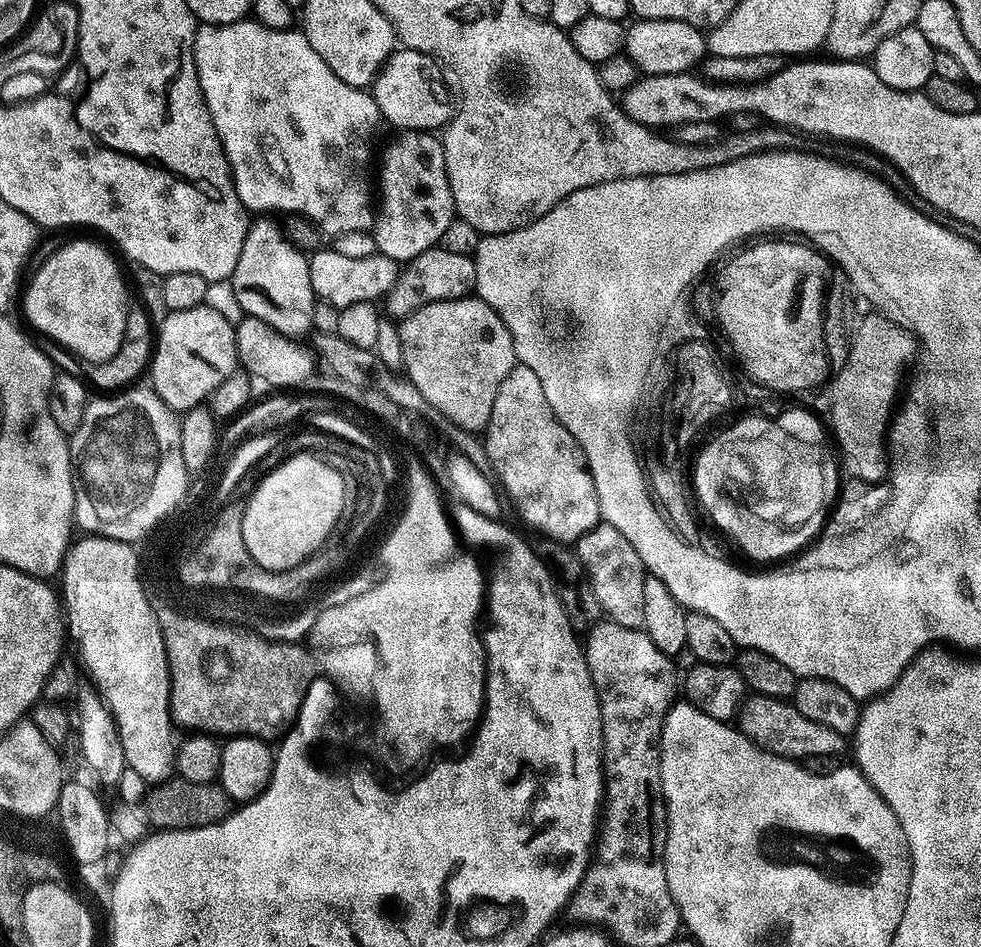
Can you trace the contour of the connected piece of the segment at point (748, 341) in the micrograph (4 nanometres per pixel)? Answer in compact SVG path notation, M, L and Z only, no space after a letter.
M772 240L769 244L756 244L745 252L740 252L728 264L724 272L724 285L720 288L720 297L716 300L715 323L724 331L730 342L733 357L744 367L743 375L753 385L769 388L772 392L804 392L815 384L829 379L830 365L824 340L816 340L816 324L824 325L824 320L816 320L816 304L800 304L796 312L796 268L812 268L804 260L804 242L791 244L788 240Z

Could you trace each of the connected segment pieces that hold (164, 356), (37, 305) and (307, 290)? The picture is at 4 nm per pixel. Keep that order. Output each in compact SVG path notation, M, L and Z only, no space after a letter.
M201 306L194 310L169 312L159 321L158 328L160 333L155 333L150 361L151 387L177 414L201 407L211 397L212 391L237 371L234 324L218 311Z
M72 240L62 245L53 256L46 257L44 265L33 274L32 281L29 284L27 281L22 292L22 304L24 300L24 312L38 331L45 332L50 339L57 340L74 355L81 356L84 362L96 364L113 358L124 345L126 316L130 305L127 287L125 273L124 276L120 273L115 258L102 245L92 240Z
M260 218L249 227L246 242L242 242L242 254L238 254L238 266L234 266L234 274L230 277L234 295L238 300L244 316L253 316L266 322L275 332L287 338L307 337L313 331L312 315L318 303L314 290L310 286L310 270L308 256L297 251L284 237L281 225L275 219Z

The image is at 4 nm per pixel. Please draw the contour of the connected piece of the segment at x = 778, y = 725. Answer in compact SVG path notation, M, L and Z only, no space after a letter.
M749 695L740 707L738 727L759 748L764 748L784 760L802 762L806 758L814 758L814 754L839 757L846 744L845 737L830 730L830 726L818 726L818 722L810 722L810 718L798 714L795 704L769 696Z

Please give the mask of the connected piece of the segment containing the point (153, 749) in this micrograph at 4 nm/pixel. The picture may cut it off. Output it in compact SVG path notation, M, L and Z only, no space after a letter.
M88 534L80 539L69 547L64 556L64 567L58 573L61 584L58 592L62 597L62 615L66 621L67 635L71 643L72 640L76 643L76 652L80 655L79 667L88 671L89 678L96 683L96 696L103 701L115 721L125 765L138 770L138 774L142 774L142 778L149 782L167 780L173 775L176 759L176 744L172 740L174 725L170 710L168 647L163 644L159 622L143 594L137 549L132 549L135 547L131 543L105 536Z

